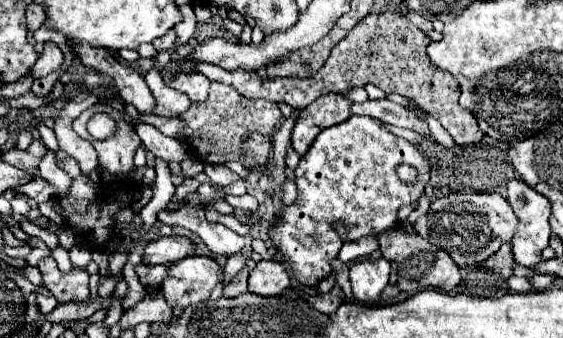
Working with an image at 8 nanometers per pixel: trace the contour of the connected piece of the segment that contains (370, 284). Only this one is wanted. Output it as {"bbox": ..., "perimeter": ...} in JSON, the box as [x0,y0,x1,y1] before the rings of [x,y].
{"bbox":[350,257,390,303],"perimeter":[[[384,257],[376,261],[364,259],[362,263],[350,265],[352,293],[358,301],[364,303],[380,299],[382,289],[388,285],[388,277],[390,277],[390,263]]]}

